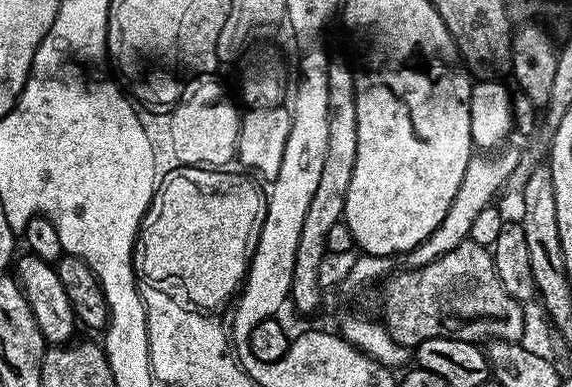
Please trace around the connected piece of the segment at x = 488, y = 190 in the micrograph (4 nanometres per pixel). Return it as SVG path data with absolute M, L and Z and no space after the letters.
M513 148L513 150L502 150L499 154L496 153L482 156L486 158L471 157L468 168L464 172L464 180L460 180L460 188L456 192L456 196L452 200L444 220L419 246L409 251L408 258L411 258L411 263L414 266L424 266L427 262L438 258L444 252L456 248L456 244L469 239L472 220L476 220L477 213L481 212L486 206L491 205L495 201L495 195L502 194L502 185L508 176L511 175L512 168L516 166L519 151Z

